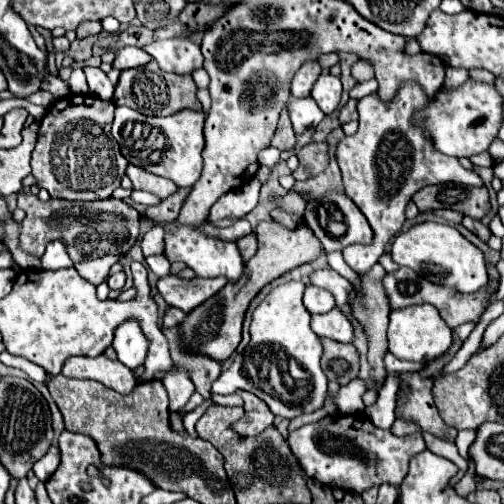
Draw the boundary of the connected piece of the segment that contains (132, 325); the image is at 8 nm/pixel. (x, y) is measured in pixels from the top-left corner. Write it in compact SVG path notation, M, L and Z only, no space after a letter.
M128 320L126 324L122 324L116 330L112 348L116 352L118 362L128 366L132 372L136 372L136 368L140 368L144 364L148 342L146 342L142 330L138 328L136 320Z

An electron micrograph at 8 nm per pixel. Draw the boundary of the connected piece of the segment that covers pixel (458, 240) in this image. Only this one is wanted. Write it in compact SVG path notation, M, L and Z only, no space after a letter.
M422 222L412 226L408 232L400 232L392 242L390 256L398 266L408 266L418 272L418 276L458 292L478 292L478 288L488 282L484 254L450 224Z

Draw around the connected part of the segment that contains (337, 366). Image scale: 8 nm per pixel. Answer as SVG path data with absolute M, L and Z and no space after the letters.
M322 340L322 370L328 380L338 382L340 386L352 382L360 370L358 350L352 344L342 344L334 340Z

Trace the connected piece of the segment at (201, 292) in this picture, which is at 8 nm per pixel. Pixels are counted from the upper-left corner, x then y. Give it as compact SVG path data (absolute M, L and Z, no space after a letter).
M168 274L164 278L158 278L156 288L160 296L166 300L166 304L180 308L182 312L190 312L192 308L196 308L196 304L202 304L218 290L222 290L226 282L228 282L226 276L216 276L216 278L196 276L192 280L184 280L176 274Z

